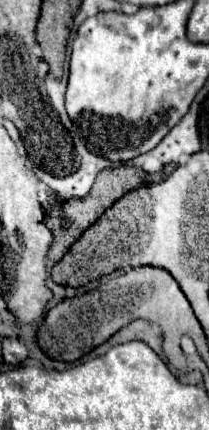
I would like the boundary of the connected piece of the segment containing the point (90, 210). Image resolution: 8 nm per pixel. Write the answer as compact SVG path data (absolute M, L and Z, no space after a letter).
M118 165L118 167L110 167L110 169L100 171L98 177L96 177L94 187L90 189L90 193L88 193L84 199L68 199L68 201L64 201L64 203L60 205L58 211L54 211L54 213L50 213L50 215L46 217L46 225L50 227L50 231L52 231L52 235L54 235L54 243L52 243L50 251L48 251L48 255L64 255L64 253L72 247L72 243L74 243L108 207L112 207L114 201L118 201L118 199L120 199L122 195L126 195L128 191L140 187L144 181L146 181L146 175L144 175L140 169L132 167L132 165L128 165L128 167Z

